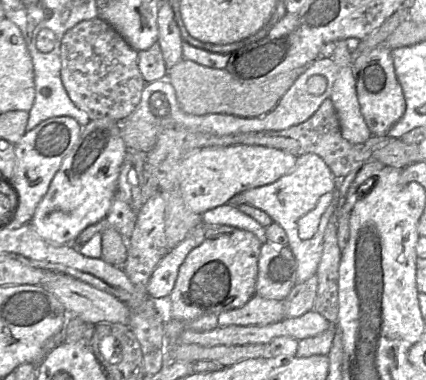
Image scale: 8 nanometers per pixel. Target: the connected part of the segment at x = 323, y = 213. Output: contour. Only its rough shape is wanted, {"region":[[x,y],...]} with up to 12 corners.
{"region":[[314,153],[242,192],[288,237],[297,282],[316,274],[339,197]]}

